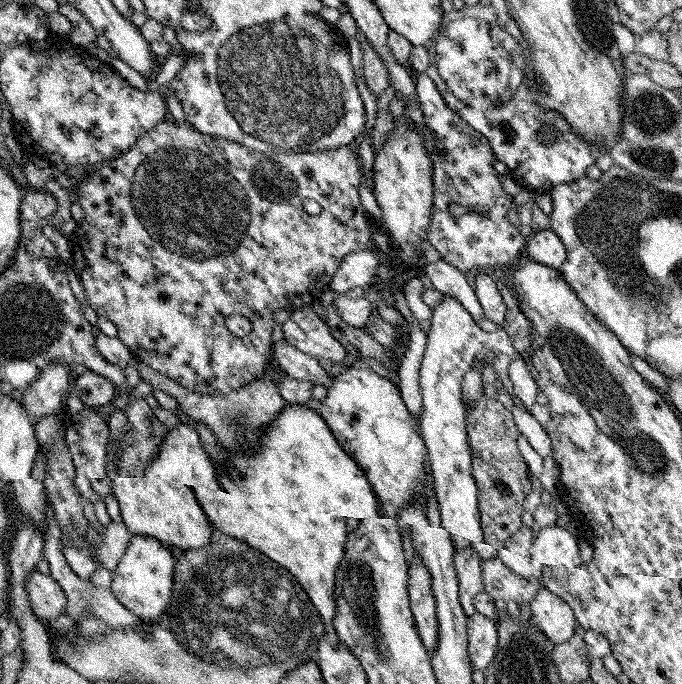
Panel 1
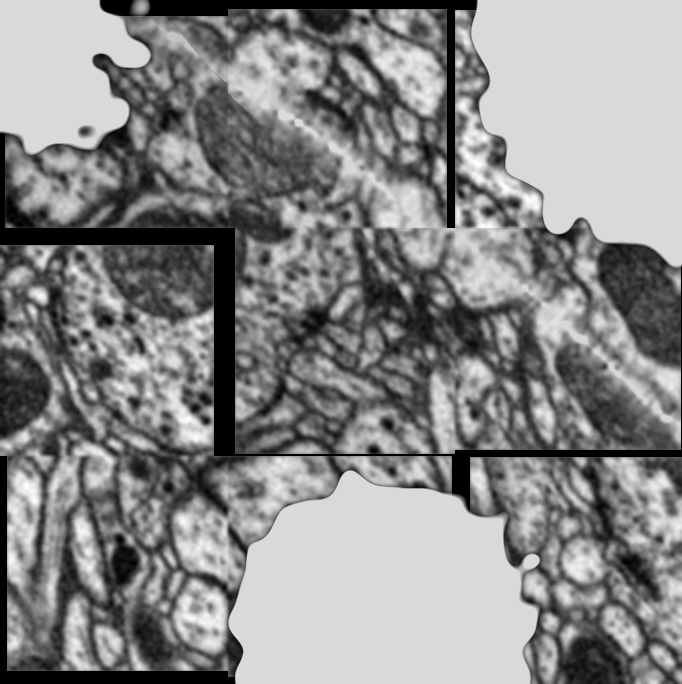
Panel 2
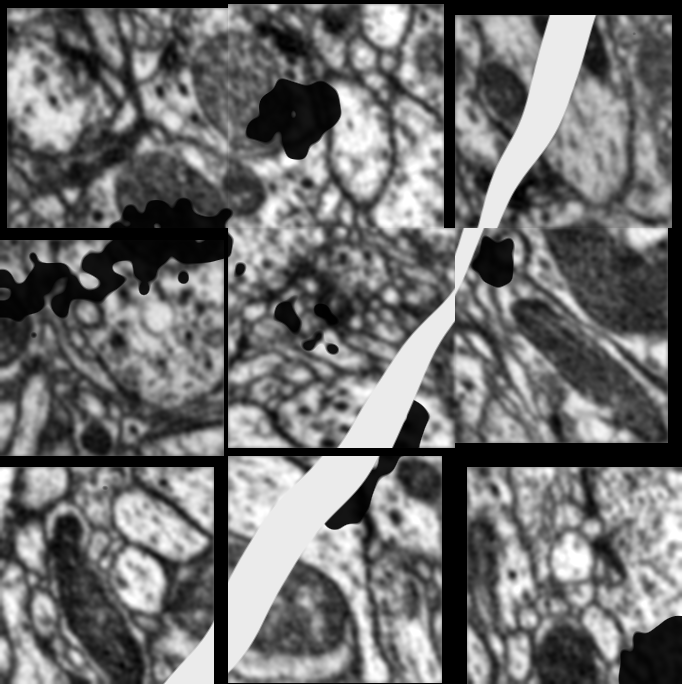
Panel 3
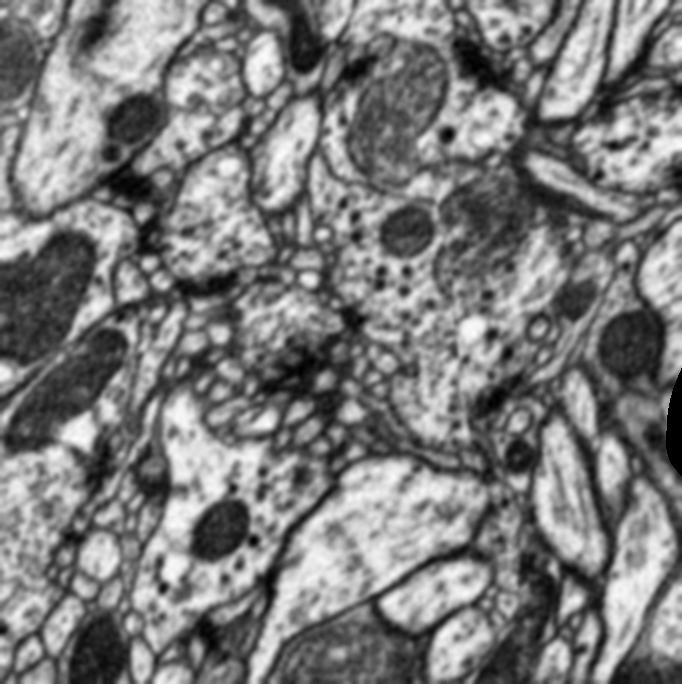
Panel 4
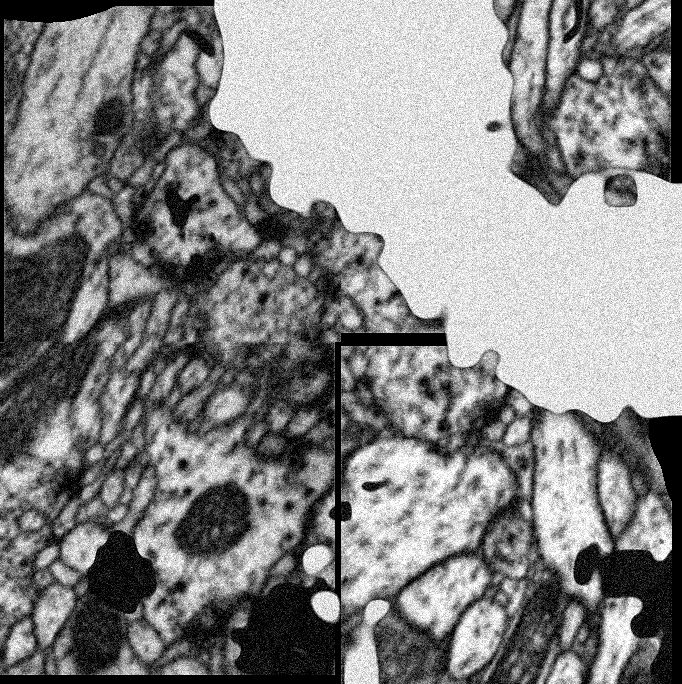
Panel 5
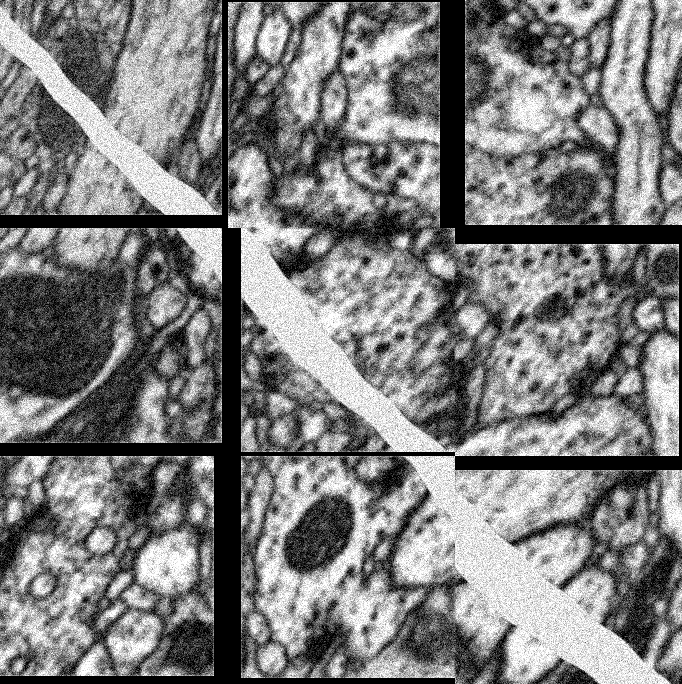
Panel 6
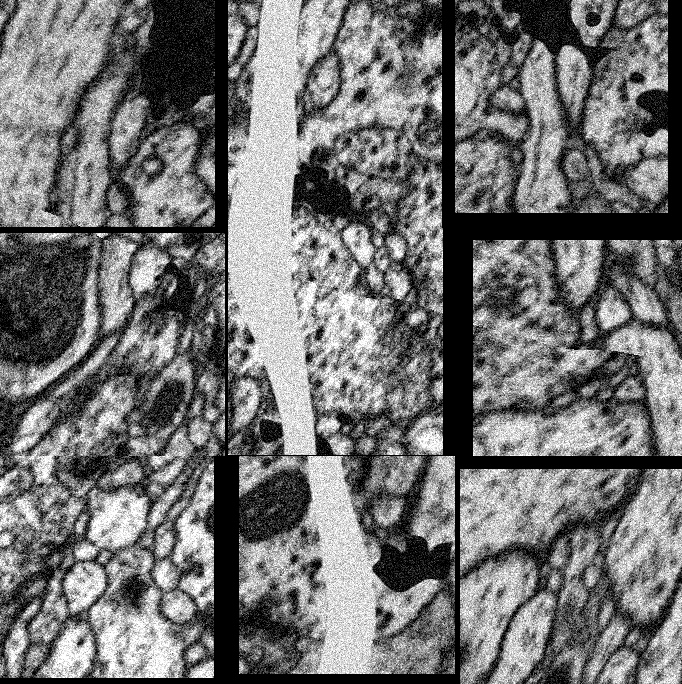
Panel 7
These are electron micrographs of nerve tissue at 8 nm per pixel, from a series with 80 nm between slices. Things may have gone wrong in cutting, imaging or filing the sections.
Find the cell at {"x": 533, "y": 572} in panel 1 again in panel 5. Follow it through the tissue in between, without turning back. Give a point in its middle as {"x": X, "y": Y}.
{"x": 84, "y": 549}

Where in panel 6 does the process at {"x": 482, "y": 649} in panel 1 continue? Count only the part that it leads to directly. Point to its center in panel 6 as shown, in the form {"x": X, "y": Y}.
{"x": 272, "y": 657}

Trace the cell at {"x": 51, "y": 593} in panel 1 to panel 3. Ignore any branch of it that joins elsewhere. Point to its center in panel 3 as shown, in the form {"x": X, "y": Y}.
{"x": 43, "y": 611}

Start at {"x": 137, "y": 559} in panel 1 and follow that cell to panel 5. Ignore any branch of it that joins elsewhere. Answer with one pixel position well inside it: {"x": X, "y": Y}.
{"x": 478, "y": 637}

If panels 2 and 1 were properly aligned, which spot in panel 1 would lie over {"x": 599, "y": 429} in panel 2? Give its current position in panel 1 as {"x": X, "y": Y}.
{"x": 579, "y": 399}

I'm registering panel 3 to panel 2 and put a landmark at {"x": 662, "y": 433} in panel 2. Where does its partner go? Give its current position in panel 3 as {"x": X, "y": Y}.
{"x": 638, "y": 399}

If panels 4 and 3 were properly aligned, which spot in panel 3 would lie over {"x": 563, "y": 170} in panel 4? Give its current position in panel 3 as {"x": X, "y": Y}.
{"x": 102, "y": 138}

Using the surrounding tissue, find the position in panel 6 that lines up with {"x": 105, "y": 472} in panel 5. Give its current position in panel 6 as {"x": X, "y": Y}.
{"x": 186, "y": 478}

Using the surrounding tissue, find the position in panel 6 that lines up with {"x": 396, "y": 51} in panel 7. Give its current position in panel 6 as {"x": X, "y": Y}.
{"x": 409, "y": 58}

